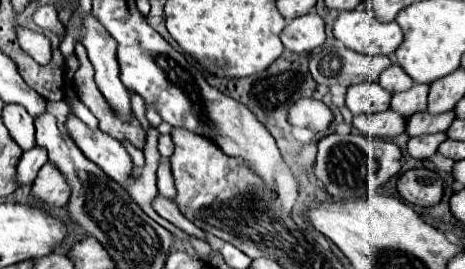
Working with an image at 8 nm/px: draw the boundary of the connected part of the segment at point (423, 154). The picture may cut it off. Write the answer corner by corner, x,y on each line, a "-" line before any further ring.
434,133
434,135
420,135
412,137
408,141
408,155
414,159
428,159
436,153
438,145
446,139
446,133

